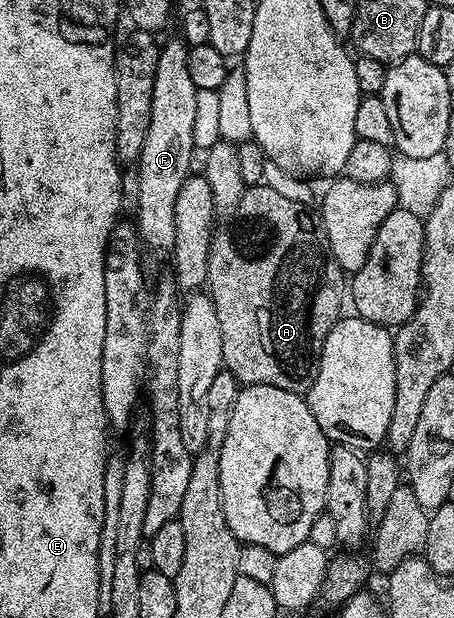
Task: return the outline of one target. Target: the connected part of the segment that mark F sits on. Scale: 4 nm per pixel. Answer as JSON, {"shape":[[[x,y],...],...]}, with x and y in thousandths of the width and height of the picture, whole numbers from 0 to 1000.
{"shape":[[[399,61],[359,65],[346,94],[346,126],[337,126],[337,172],[328,184],[328,217],[319,217],[319,236],[311,236],[311,249],[302,261],[308,278],[304,296],[304,332],[293,345],[306,385],[317,403],[335,401],[341,408],[374,409],[385,398],[390,366],[381,359],[381,340],[390,333],[390,314],[399,314],[399,301],[423,283],[421,251],[434,246],[430,236],[430,197],[434,194],[434,152],[438,144],[425,139],[425,126],[416,120],[414,73]]]}

